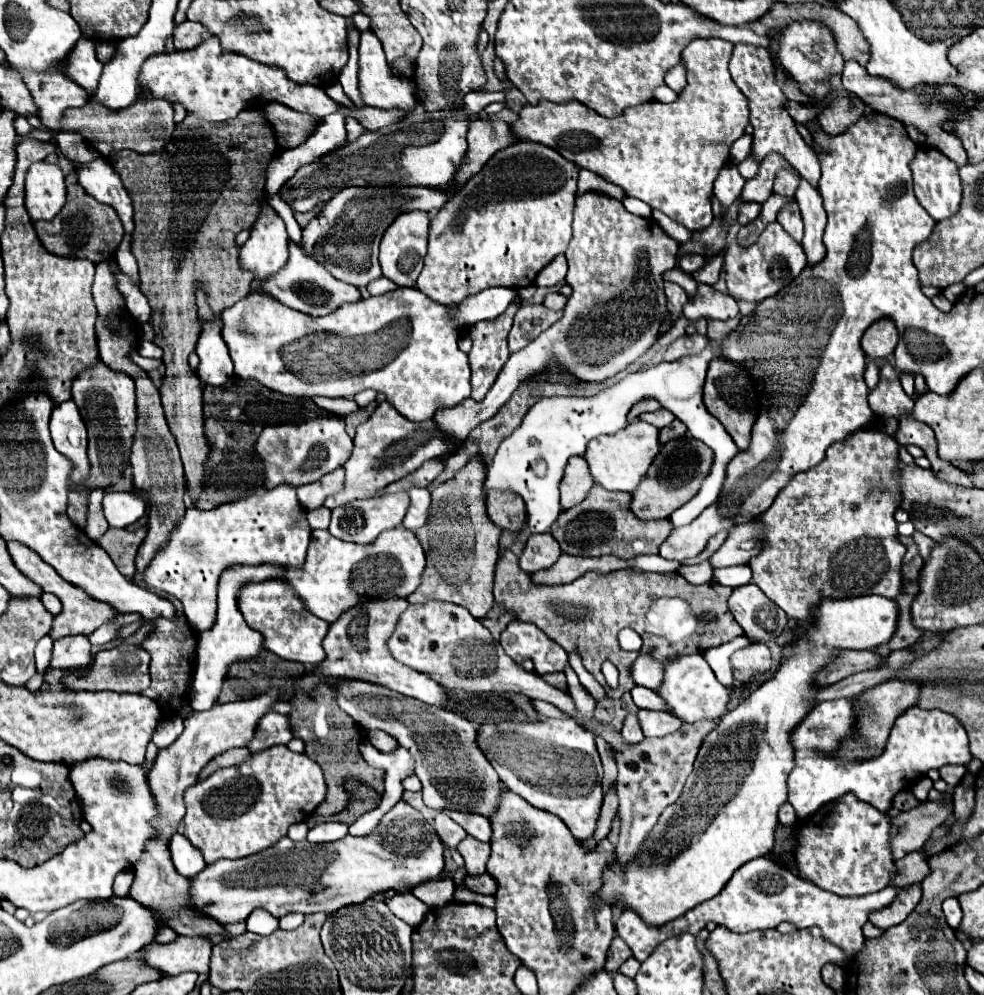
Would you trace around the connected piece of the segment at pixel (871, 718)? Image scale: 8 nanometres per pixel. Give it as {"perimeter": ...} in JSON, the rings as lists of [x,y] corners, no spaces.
{"perimeter":[[[890,679],[880,683],[880,687],[872,687],[872,691],[864,691],[860,693],[860,701],[862,701],[862,715],[860,715],[860,739],[846,743],[844,749],[840,751],[840,757],[844,761],[848,759],[864,759],[864,755],[878,755],[888,739],[888,731],[894,723],[894,719],[906,711],[908,707],[916,705],[918,701],[918,693],[920,687],[914,681],[908,679]]]}

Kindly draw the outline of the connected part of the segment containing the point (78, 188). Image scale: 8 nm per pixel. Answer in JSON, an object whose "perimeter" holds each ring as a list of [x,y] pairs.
{"perimeter":[[[72,171],[66,177],[66,187],[68,187],[68,199],[66,199],[66,205],[60,211],[60,215],[56,215],[56,219],[52,219],[52,221],[34,223],[38,239],[54,255],[84,257],[84,259],[90,259],[92,263],[106,261],[108,257],[114,255],[116,247],[120,245],[120,239],[124,237],[124,229],[122,229],[118,213],[110,205],[98,203],[92,195],[88,195],[84,191],[84,187],[78,183],[76,171]]]}

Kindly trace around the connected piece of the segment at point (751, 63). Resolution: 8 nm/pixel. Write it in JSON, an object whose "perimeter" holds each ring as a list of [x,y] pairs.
{"perimeter":[[[736,43],[730,59],[730,75],[738,89],[746,95],[750,103],[750,125],[754,127],[754,143],[752,151],[758,161],[762,161],[770,151],[780,153],[788,163],[804,177],[808,183],[816,187],[820,179],[820,163],[816,151],[802,139],[798,125],[786,111],[786,95],[776,83],[774,77],[774,63],[770,57],[770,51],[766,47],[756,47],[756,45],[746,45],[746,43]]]}

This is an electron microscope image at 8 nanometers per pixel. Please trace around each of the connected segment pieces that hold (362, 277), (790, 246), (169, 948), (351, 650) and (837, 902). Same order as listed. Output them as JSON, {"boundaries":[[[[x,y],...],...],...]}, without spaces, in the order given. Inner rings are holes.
{"boundaries":[[[[344,187],[302,231],[304,251],[322,263],[336,279],[364,287],[370,281],[382,277],[378,263],[378,243],[388,225],[404,211],[440,209],[450,195],[450,191],[426,191],[424,187]]],[[[768,223],[766,229],[760,233],[758,241],[750,247],[738,247],[736,243],[730,245],[726,251],[726,285],[728,291],[736,299],[760,303],[766,297],[778,293],[784,285],[788,285],[800,271],[808,265],[804,249],[798,241],[794,241],[780,223]]],[[[178,935],[170,943],[152,941],[140,953],[144,963],[156,967],[162,975],[178,975],[184,971],[209,973],[210,937],[182,937]]],[[[364,599],[364,603],[360,603],[358,607],[354,607],[352,611],[346,611],[336,623],[330,625],[330,631],[324,637],[322,647],[326,651],[326,659],[320,665],[306,667],[304,675],[300,675],[294,681],[294,685],[292,685],[294,693],[290,695],[290,699],[296,695],[296,691],[304,691],[306,695],[312,695],[312,691],[320,683],[326,683],[326,681],[360,679],[360,681],[382,685],[382,687],[396,691],[400,695],[406,695],[406,697],[414,697],[422,703],[446,709],[446,705],[450,701],[446,689],[440,687],[436,681],[432,681],[428,675],[418,673],[418,671],[406,667],[404,663],[396,661],[386,647],[386,641],[394,633],[396,621],[406,607],[408,607],[406,599],[386,599],[386,601]]],[[[760,857],[754,859],[752,863],[746,863],[736,871],[736,875],[730,879],[730,883],[724,885],[724,891],[720,891],[716,897],[710,901],[696,905],[690,909],[686,915],[664,923],[660,927],[648,925],[636,917],[632,909],[624,909],[622,915],[615,923],[617,935],[624,939],[625,943],[632,949],[634,958],[640,963],[645,961],[652,949],[662,943],[668,937],[680,935],[680,933],[700,933],[706,923],[714,921],[716,925],[724,925],[734,933],[750,933],[756,929],[774,929],[782,921],[794,923],[798,929],[804,927],[820,927],[824,937],[834,943],[836,947],[844,949],[846,955],[852,959],[860,947],[864,947],[864,935],[862,935],[862,925],[868,921],[868,915],[888,907],[900,893],[902,889],[898,887],[886,887],[876,893],[860,895],[860,897],[840,897],[836,893],[824,891],[816,887],[814,883],[808,883],[796,875],[792,875],[788,869],[784,869],[784,879],[782,879],[782,867],[770,859],[770,857]]]]}

